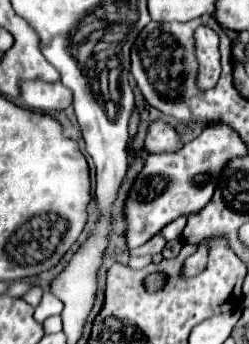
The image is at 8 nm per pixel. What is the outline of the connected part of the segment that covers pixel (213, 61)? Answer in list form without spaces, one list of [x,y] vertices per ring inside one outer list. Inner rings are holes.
[[[199,26],[199,30],[195,30],[195,56],[199,62],[197,86],[201,92],[205,92],[215,86],[221,74],[219,36],[209,26]]]

